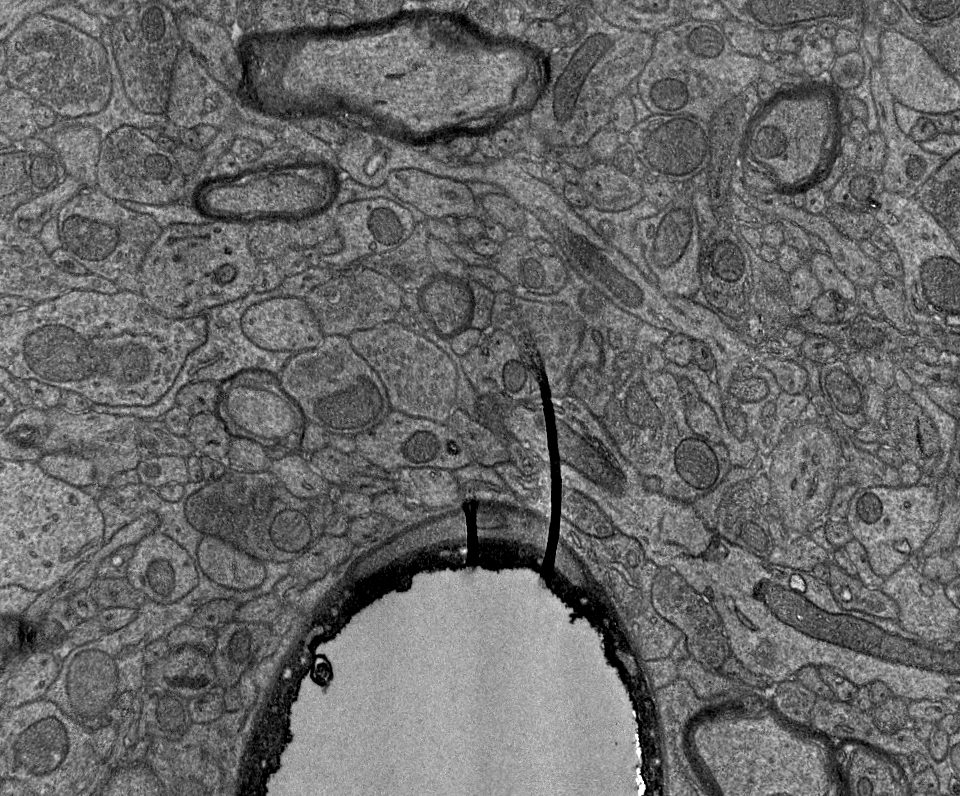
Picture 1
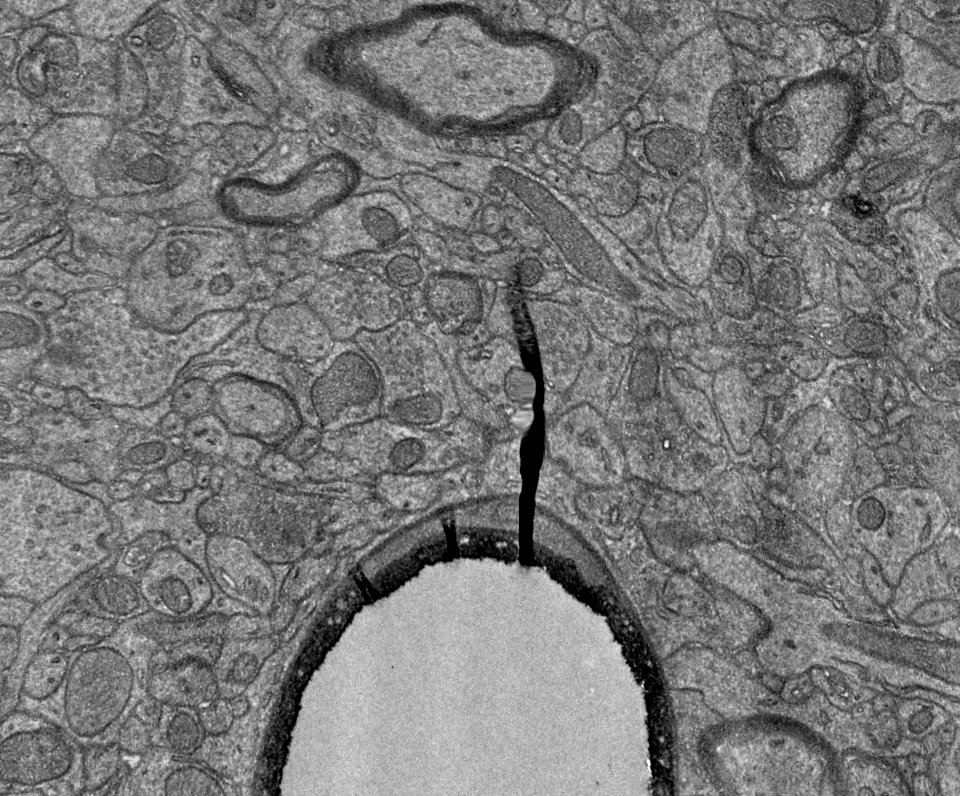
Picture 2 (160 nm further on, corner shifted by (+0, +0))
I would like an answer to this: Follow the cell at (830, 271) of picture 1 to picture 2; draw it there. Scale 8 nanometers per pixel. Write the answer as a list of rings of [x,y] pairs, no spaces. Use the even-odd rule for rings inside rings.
[[[846,262],[838,267],[839,293],[842,307],[848,314],[863,316],[870,313],[872,304],[877,300],[868,286],[857,275],[856,270]]]

